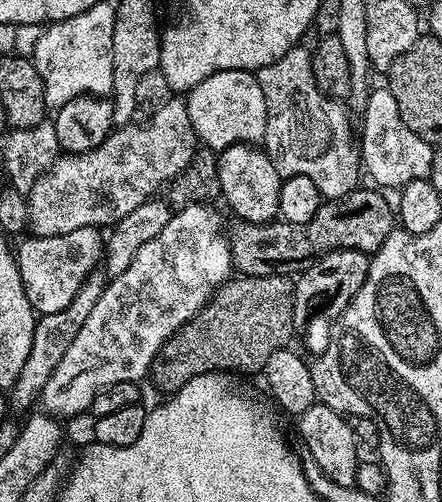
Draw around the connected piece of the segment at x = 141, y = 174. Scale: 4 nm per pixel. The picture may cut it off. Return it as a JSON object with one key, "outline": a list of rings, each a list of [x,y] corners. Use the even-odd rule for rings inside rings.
{"outline":[[[172,98],[168,100],[152,116],[149,124],[131,122],[124,127],[117,127],[109,132],[108,137],[94,150],[77,152],[75,154],[61,154],[56,161],[48,167],[48,171],[34,182],[34,186],[26,193],[28,202],[28,228],[33,237],[69,234],[72,230],[82,227],[95,227],[103,229],[118,223],[126,214],[142,206],[142,202],[153,199],[156,192],[165,187],[194,158],[198,147],[196,132],[190,122],[188,105],[183,99]]]}

